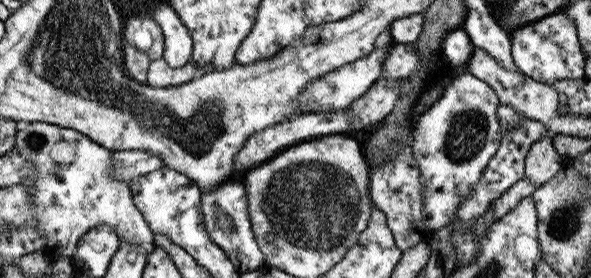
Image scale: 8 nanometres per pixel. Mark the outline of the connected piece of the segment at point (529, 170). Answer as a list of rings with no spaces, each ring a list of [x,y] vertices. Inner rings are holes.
[[[544,132],[539,140],[534,141],[525,159],[525,177],[537,187],[546,183],[561,168],[563,162],[552,145],[549,132]]]

